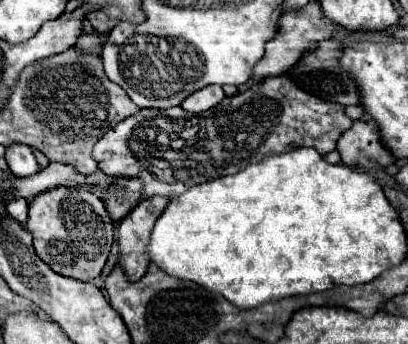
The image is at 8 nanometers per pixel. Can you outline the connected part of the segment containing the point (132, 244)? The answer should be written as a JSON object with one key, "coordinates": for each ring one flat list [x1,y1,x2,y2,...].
{"coordinates":[[148,197,126,215,126,219,120,223,120,253,118,263,124,267,130,281,138,281,146,269,148,269,148,255,146,255,146,243,150,243,150,231,156,223,156,217,162,215,166,209,166,203,170,197]]}

